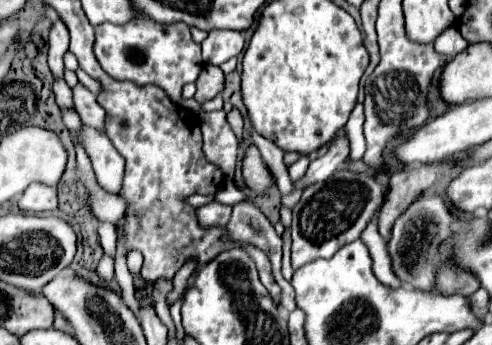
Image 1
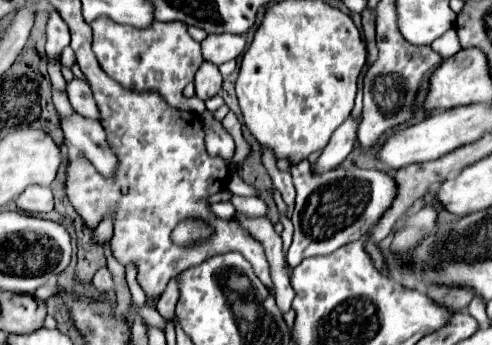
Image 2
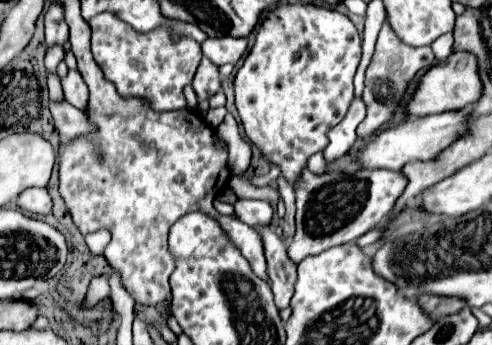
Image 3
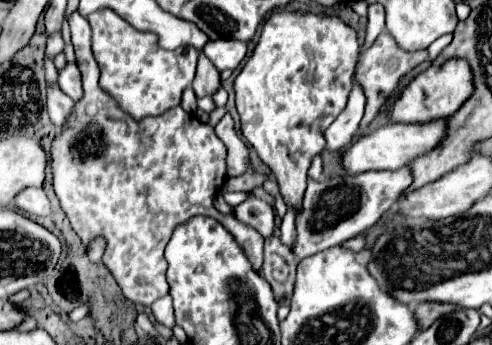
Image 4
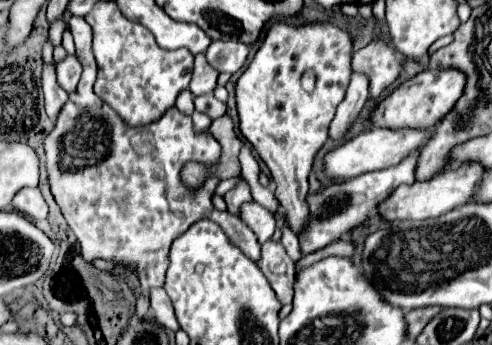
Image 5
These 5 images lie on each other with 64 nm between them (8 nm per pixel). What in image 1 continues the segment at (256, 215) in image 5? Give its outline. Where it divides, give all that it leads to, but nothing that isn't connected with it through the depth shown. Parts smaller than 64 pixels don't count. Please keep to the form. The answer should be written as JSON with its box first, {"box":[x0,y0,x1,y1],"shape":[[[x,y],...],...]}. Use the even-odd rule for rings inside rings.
{"box":[214,180,246,204],"shape":[[[226,180],[226,182],[218,188],[218,192],[214,194],[214,200],[224,202],[224,204],[236,204],[236,202],[246,200],[246,196],[244,196],[236,186],[234,186],[232,180]]]}

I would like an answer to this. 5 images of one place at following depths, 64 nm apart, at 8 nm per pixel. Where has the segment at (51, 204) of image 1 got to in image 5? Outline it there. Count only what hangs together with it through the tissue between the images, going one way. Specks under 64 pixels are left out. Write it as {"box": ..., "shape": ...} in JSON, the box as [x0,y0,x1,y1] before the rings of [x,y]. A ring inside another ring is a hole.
{"box":[12,188,48,220],"shape":[[[22,188],[12,202],[18,212],[30,216],[34,220],[44,220],[48,216],[48,204],[40,192],[40,188]]]}

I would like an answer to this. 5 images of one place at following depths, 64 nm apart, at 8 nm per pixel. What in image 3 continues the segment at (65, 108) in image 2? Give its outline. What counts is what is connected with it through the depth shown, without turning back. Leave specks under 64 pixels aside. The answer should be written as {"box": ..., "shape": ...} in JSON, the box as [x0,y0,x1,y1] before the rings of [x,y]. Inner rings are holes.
{"box":[48,74,64,102],"shape":[[[48,74],[48,91],[51,101],[62,102],[64,100],[64,94],[62,91],[60,77],[57,74]]]}

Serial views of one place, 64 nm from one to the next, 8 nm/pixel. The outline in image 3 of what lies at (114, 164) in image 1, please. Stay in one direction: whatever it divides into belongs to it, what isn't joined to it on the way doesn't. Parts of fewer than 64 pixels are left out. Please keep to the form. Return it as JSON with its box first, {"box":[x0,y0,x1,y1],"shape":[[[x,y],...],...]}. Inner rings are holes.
{"box":[50,104,96,142],"shape":[[[50,104],[56,130],[60,132],[62,142],[72,142],[80,136],[86,136],[90,132],[96,132],[96,126],[88,120],[86,112],[78,112],[78,108],[72,108],[72,104]]]}

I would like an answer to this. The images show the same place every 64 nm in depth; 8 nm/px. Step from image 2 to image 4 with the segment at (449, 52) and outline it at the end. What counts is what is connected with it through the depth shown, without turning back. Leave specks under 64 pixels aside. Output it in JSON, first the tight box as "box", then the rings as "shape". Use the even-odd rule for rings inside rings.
{"box":[428,34,452,60],"shape":[[[446,34],[446,36],[440,36],[430,48],[428,48],[428,52],[430,52],[430,60],[436,60],[438,56],[440,56],[440,52],[448,46],[452,42],[452,34]]]}

